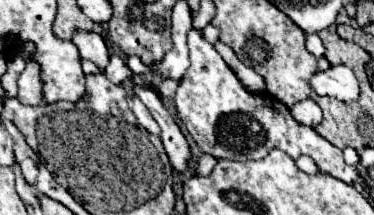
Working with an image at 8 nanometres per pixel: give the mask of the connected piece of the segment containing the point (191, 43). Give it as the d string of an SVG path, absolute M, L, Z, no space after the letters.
M192 28L188 32L188 48L190 48L190 68L184 74L184 80L178 86L174 96L174 104L178 116L194 142L200 146L202 152L214 158L226 160L260 160L272 148L286 152L292 160L306 154L310 156L322 174L334 176L342 182L352 184L356 178L356 168L348 166L342 158L342 150L336 148L332 142L322 138L316 130L298 124L290 110L274 100L270 94L250 94L224 58L214 50L210 42L204 38L202 28Z

